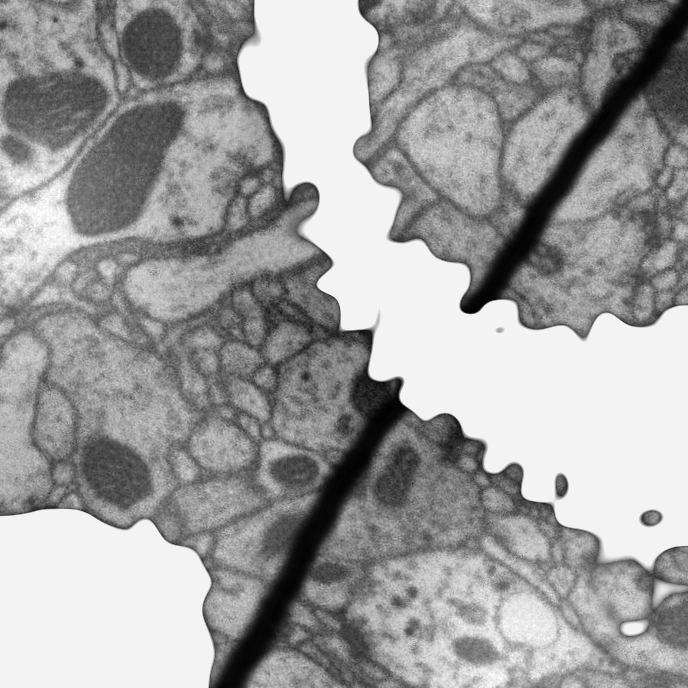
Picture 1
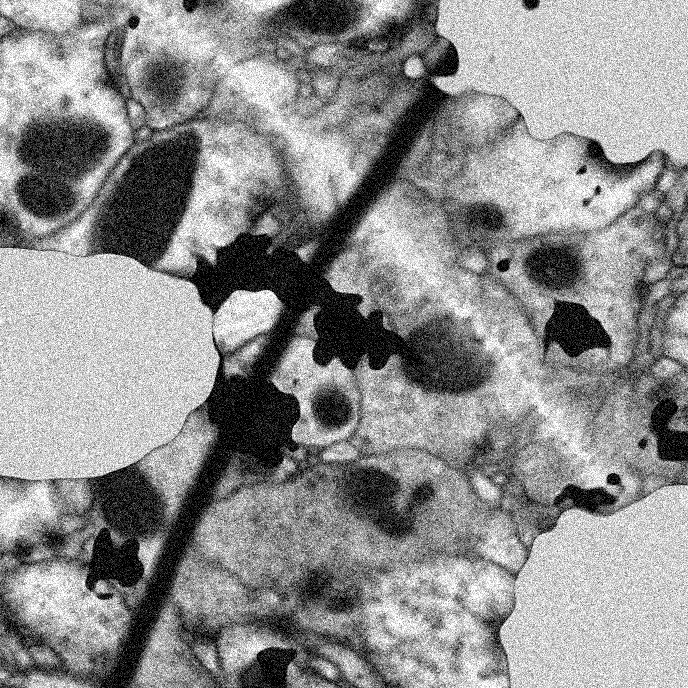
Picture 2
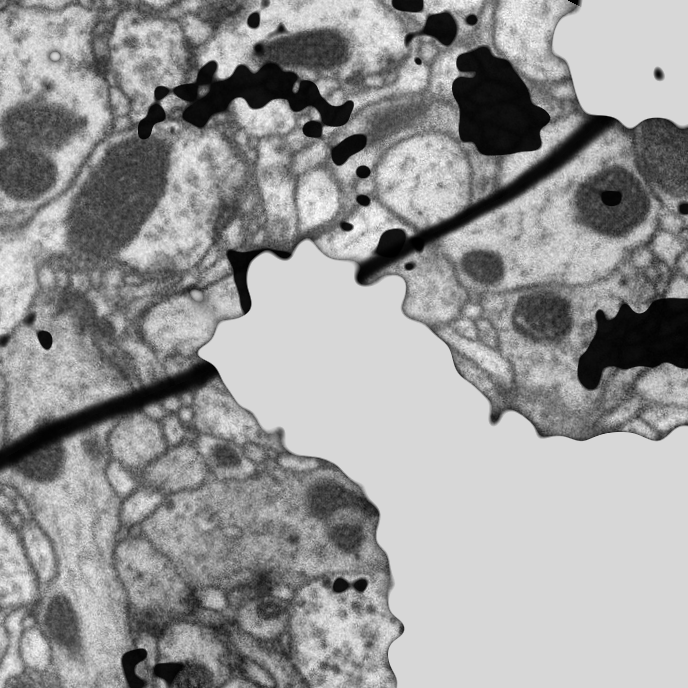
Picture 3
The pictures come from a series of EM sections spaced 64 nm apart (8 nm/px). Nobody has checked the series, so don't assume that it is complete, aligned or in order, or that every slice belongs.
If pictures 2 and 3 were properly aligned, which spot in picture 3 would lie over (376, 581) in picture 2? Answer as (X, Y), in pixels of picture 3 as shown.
(318, 592)

